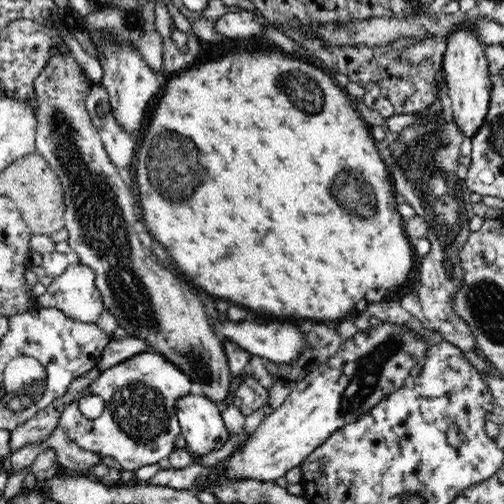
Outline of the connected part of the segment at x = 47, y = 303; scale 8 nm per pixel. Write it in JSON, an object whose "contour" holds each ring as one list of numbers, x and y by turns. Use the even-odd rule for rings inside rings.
{"contour":[[86,263,68,265,61,276,54,277,46,293,36,299,38,306,58,308,76,321,97,322,104,311,96,274]]}

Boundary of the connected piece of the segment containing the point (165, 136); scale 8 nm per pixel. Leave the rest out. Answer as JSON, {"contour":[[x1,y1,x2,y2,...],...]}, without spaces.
{"contour":[[240,50,214,62,200,66,194,64,192,68,172,76,163,86,166,88,162,98,159,97,156,102,158,108,149,114,144,132,137,141,136,182,146,229,154,240,164,244,166,250,176,256,174,262,178,270,188,272,188,278,194,284,218,298,232,300,260,314,268,314,267,318,294,322,298,322,298,318,312,318,331,325,337,325,339,321,349,318,350,312,356,312,356,302,364,300,367,291,384,288,393,292,408,284,416,264,414,252,410,251,414,244,404,231,405,222,397,210,397,194,389,169,380,158,377,142,370,133,370,124,357,111,346,89,336,83,325,67,296,54]]}

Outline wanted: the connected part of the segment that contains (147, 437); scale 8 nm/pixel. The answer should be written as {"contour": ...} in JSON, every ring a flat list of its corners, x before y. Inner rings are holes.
{"contour":[[150,350,140,352,122,364,102,370,100,376,66,406,59,426,80,448,114,458,123,470,135,472,168,458,176,449,176,437,181,434,176,400,192,393,190,386,190,377,166,357],[88,395,104,399,104,412,94,420,82,416,78,409,78,400]]}

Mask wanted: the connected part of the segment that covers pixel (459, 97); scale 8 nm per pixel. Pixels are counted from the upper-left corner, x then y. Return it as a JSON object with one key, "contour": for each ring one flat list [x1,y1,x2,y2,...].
{"contour":[[458,26,446,38,447,48,442,59,446,72,446,86,451,100,452,118,466,138,474,139,476,132,485,124,490,104,492,83,485,46,478,40,476,31,469,26]]}

